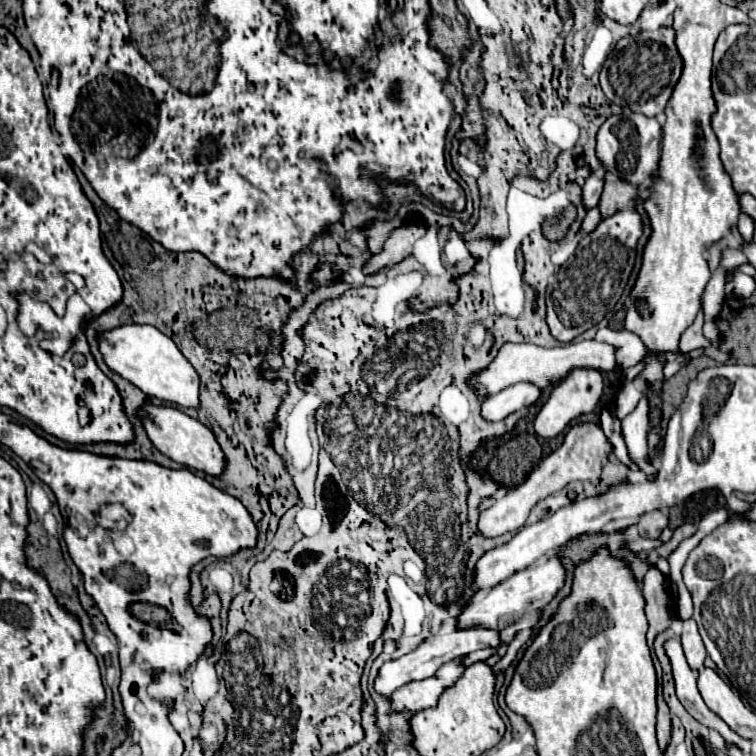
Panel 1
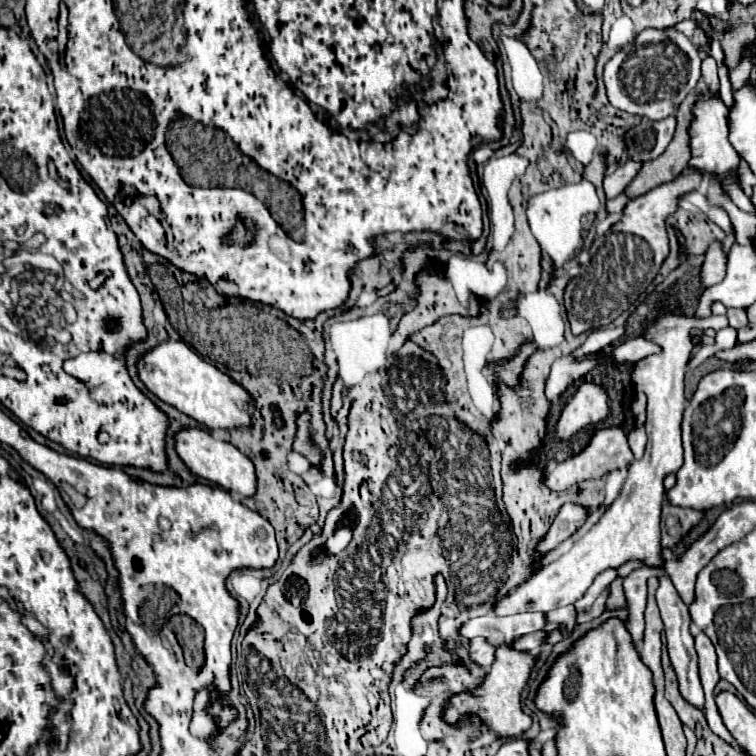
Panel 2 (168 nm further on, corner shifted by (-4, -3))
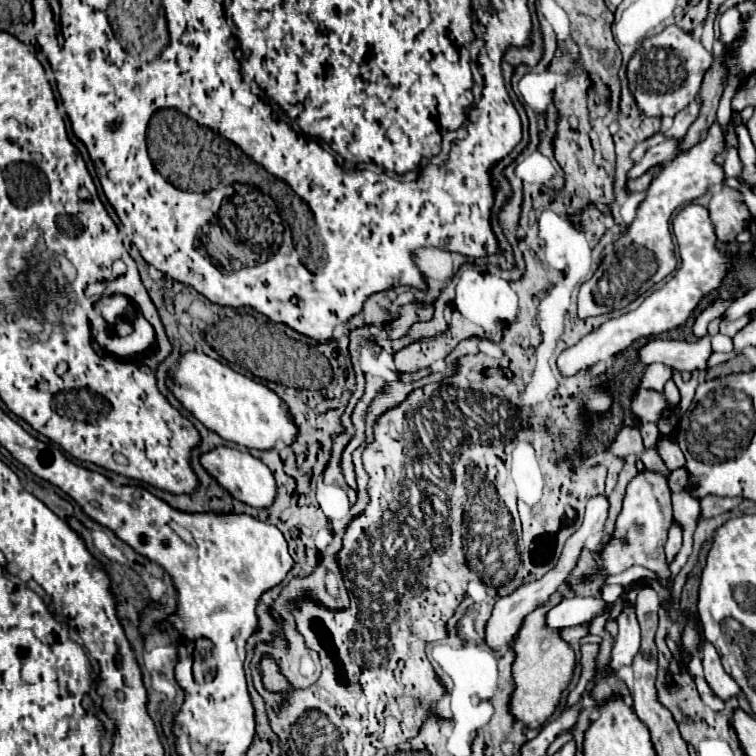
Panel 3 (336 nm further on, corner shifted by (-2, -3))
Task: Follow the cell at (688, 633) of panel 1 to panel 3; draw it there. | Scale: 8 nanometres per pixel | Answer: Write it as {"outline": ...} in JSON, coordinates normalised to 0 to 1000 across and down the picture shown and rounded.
{"outline":[[[931,849],[931,894],[934,902],[939,905],[939,910],[944,913],[944,918],[955,926],[966,926],[968,921],[979,918],[979,907],[958,889],[955,878],[952,878],[952,865],[947,862],[947,857],[937,849]]]}

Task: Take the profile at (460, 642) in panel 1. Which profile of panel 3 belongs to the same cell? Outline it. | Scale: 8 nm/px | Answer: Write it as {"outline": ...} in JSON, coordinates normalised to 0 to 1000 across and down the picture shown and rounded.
{"outline":[[[747,767],[738,776],[738,782],[746,786],[746,794],[733,802],[725,810],[725,828],[728,831],[751,831],[751,828],[765,828],[765,825],[778,825],[791,815],[799,815],[802,810],[802,796],[796,791],[767,791],[758,780],[749,780]]]}

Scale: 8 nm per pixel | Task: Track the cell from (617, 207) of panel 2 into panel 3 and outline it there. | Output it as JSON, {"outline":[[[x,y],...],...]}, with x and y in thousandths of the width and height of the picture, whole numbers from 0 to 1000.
{"outline":[[[865,220],[865,222],[860,222],[857,228],[852,228],[847,235],[831,238],[831,251],[833,251],[833,254],[849,254],[849,251],[854,251],[854,249],[860,246],[862,235],[865,235],[873,225],[876,225],[876,220]]]}

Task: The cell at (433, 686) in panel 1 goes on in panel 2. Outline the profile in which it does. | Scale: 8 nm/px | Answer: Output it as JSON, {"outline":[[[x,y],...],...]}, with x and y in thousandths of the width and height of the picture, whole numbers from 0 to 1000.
{"outline":[[[627,844],[627,847],[622,847],[619,868],[630,881],[635,881],[643,889],[653,873],[653,857],[648,852],[643,852],[643,847]]]}

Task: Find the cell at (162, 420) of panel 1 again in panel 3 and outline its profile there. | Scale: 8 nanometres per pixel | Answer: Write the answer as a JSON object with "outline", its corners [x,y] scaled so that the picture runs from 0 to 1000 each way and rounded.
{"outline":[[[283,593],[280,598],[267,603],[267,616],[294,640],[312,661],[336,669],[336,672],[357,672],[365,661],[365,635],[360,622],[331,598],[317,598],[312,593]]]}

